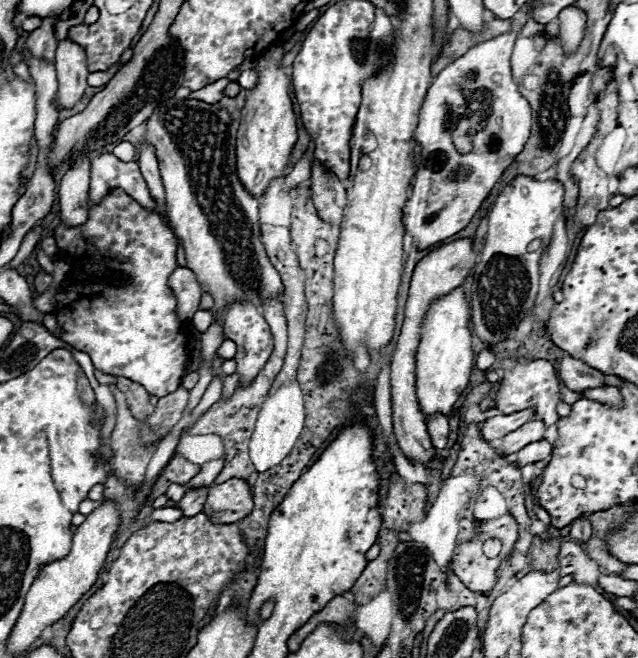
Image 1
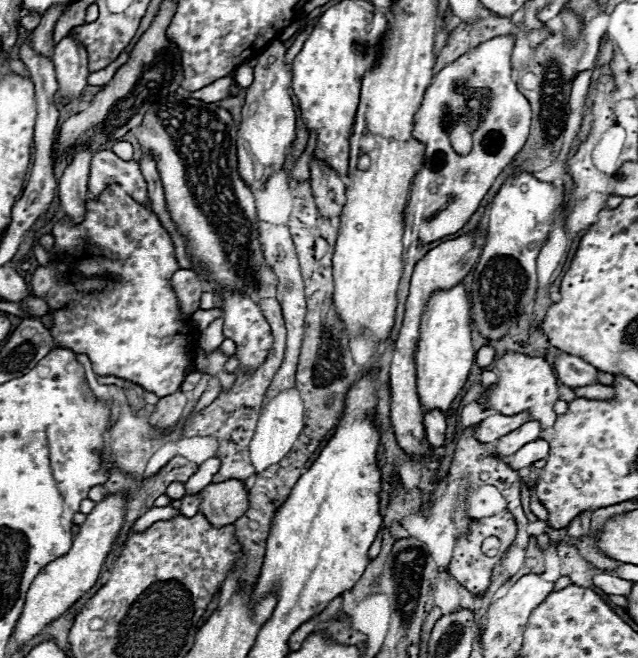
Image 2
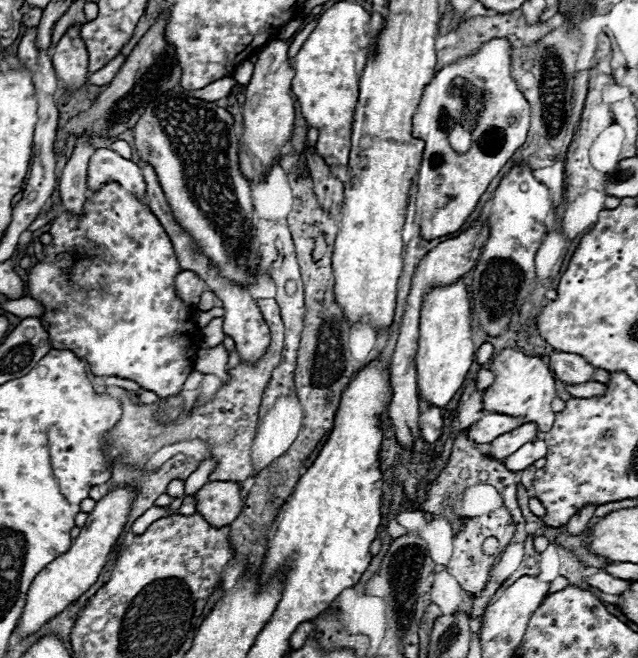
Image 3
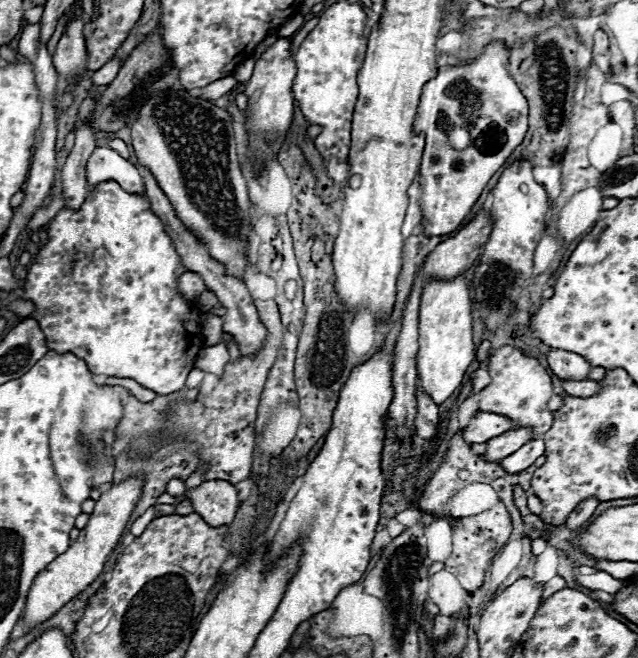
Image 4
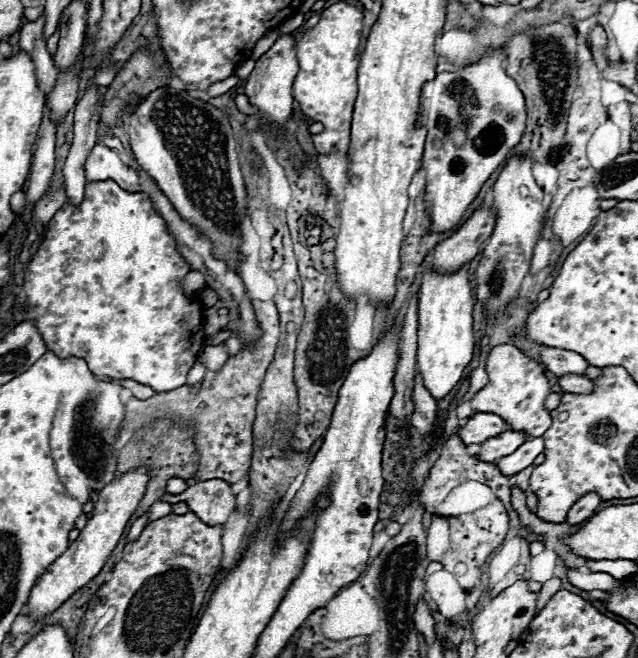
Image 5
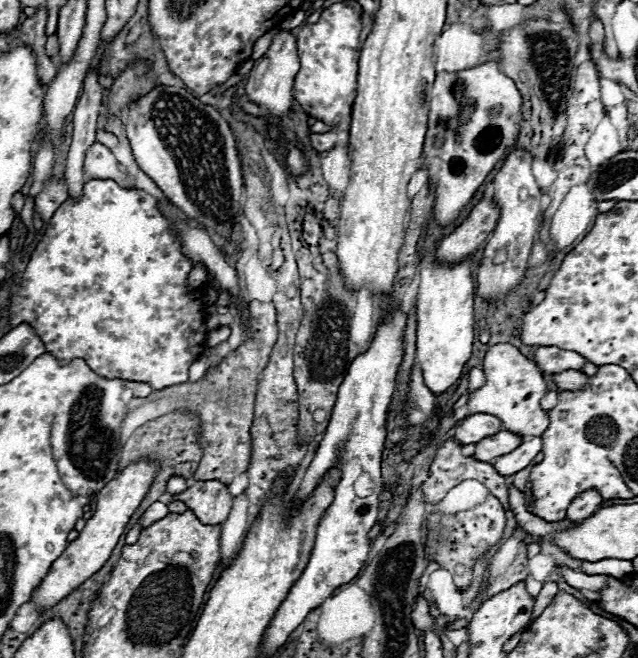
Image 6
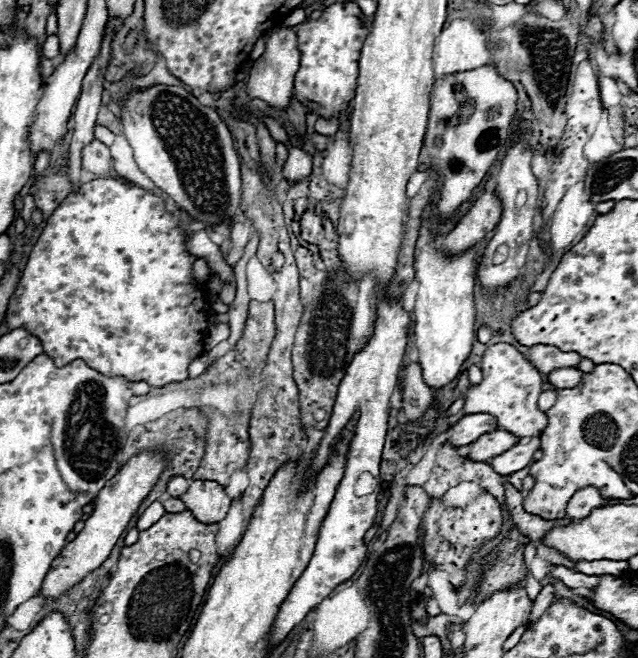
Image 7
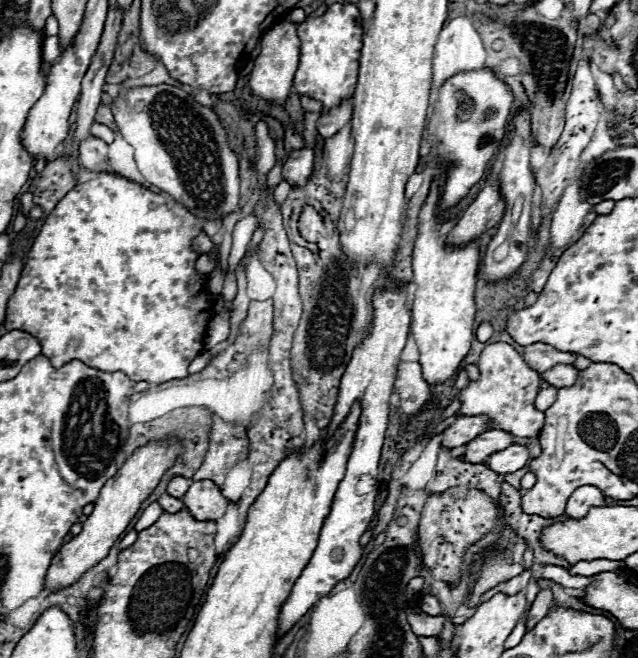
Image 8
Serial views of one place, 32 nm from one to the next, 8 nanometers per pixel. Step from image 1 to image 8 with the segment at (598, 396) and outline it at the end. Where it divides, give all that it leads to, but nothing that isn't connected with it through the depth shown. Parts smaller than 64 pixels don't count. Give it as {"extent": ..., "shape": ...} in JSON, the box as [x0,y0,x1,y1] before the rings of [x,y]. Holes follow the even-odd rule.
{"extent":[542,364,578,388],"shape":[[[556,364],[556,366],[552,366],[550,370],[542,372],[542,378],[544,378],[548,384],[556,386],[556,388],[566,388],[566,386],[574,384],[576,374],[578,374],[578,370],[576,370],[574,366],[570,366],[570,364]]]}

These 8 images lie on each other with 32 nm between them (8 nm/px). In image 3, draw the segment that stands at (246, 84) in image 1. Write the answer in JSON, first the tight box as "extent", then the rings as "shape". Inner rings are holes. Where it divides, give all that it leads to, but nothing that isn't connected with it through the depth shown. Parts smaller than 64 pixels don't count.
{"extent":[234,60,254,86],"shape":[[[246,60],[246,62],[242,62],[236,70],[234,70],[234,78],[236,78],[236,82],[238,84],[242,84],[242,86],[246,86],[248,82],[250,82],[250,78],[252,78],[252,68],[254,68],[254,64],[250,62],[250,60]]]}

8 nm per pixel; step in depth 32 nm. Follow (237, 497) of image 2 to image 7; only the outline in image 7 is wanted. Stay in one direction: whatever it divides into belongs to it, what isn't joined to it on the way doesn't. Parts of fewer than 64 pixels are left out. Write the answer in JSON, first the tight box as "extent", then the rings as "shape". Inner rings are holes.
{"extent":[180,480,232,522],"shape":[[[196,480],[180,496],[180,500],[194,514],[194,518],[202,522],[220,522],[232,504],[222,486],[212,480]]]}

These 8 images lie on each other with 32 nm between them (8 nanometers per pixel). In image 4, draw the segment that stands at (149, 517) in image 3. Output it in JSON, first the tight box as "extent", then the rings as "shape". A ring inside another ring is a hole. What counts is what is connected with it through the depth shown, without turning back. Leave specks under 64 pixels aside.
{"extent":[130,508,154,538],"shape":[[[148,508],[134,524],[132,524],[132,528],[130,528],[130,534],[134,536],[134,538],[138,538],[142,532],[144,532],[144,528],[146,528],[146,524],[150,524],[150,520],[154,520],[154,508]]]}

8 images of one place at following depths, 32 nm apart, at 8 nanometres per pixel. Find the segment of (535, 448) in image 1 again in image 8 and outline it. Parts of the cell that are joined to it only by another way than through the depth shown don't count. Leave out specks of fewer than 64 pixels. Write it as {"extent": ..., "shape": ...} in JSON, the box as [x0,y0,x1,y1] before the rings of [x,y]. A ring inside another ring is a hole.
{"extent":[484,444,530,474],"shape":[[[512,444],[512,446],[508,446],[508,448],[500,450],[500,452],[490,454],[490,456],[484,460],[484,464],[486,464],[490,470],[498,472],[498,474],[510,474],[510,472],[520,470],[528,460],[530,460],[528,448],[524,448],[524,446],[520,446],[520,444]]]}

